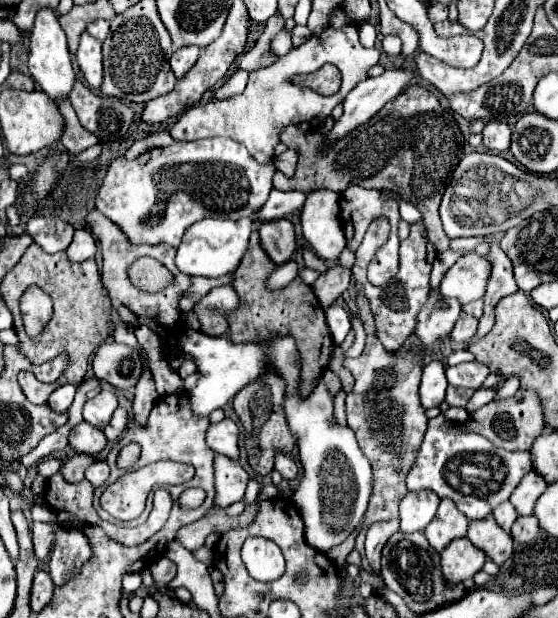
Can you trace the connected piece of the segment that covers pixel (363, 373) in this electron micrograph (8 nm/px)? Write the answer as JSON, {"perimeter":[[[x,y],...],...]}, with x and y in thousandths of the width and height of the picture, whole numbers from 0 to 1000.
{"perimeter":[[[640,481],[647,500],[647,516],[658,536],[658,558],[640,581],[618,581],[622,594],[636,610],[636,626],[622,639],[622,688],[636,697],[651,736],[668,756],[668,798],[661,807],[661,824],[654,830],[654,846],[640,866],[636,888],[651,892],[654,856],[672,843],[697,843],[711,837],[715,811],[729,798],[726,772],[740,752],[744,733],[758,714],[765,694],[765,675],[751,652],[751,617],[754,617],[754,581],[747,568],[726,568],[719,574],[694,571],[672,542],[668,510],[658,487]]]}

